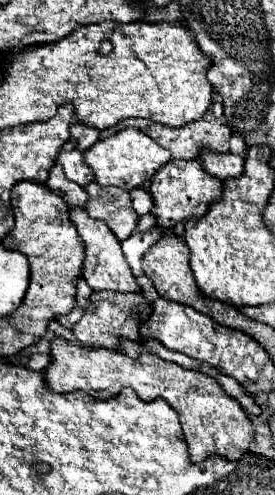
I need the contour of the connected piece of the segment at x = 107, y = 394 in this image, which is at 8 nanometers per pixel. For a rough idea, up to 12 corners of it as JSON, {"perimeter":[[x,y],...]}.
{"perimeter":[[55,336],[45,386],[165,398],[193,462],[239,460],[255,430],[211,376]]}

